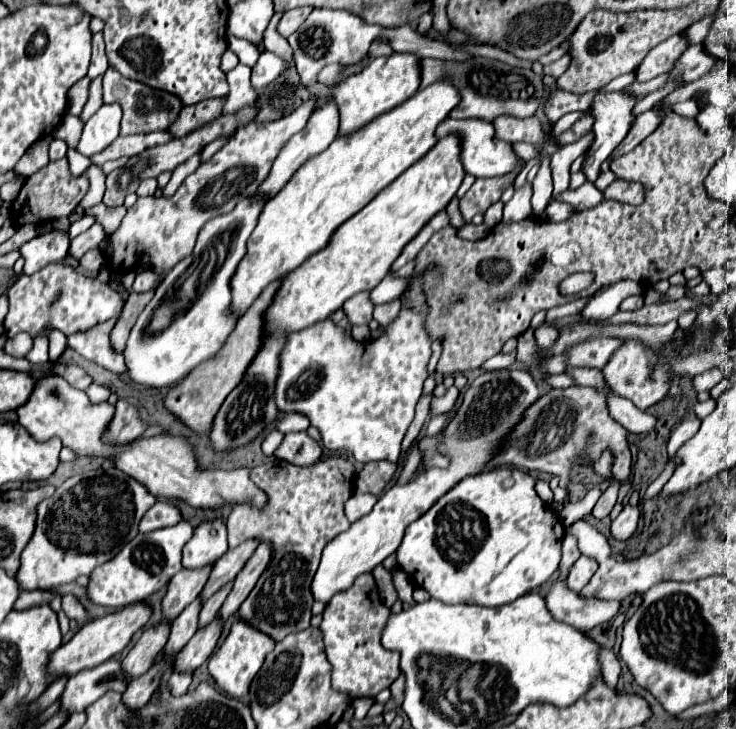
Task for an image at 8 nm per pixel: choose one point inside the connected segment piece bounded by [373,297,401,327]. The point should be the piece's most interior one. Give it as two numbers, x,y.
383,313

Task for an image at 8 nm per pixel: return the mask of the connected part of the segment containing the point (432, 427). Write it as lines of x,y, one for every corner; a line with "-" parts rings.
453,410
445,414
432,417
427,423
425,437
431,437
439,433
439,431
442,431
449,423
449,415
454,415
455,412
456,410

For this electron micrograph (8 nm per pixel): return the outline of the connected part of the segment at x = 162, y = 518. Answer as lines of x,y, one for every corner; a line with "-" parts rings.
157,501
141,519
141,525
139,525
139,531
141,533
149,533
149,531
155,531
155,529
161,529
161,527
169,527
169,525
175,525
177,521
181,521
181,513
175,505
171,503
165,503
165,501

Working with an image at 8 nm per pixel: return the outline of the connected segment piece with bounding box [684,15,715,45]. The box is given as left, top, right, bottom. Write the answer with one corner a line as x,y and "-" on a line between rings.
708,15
684,31
684,35
690,45
702,44
704,42
714,17
715,15

